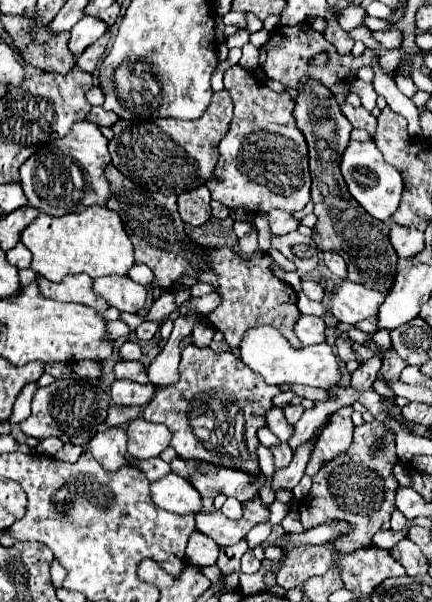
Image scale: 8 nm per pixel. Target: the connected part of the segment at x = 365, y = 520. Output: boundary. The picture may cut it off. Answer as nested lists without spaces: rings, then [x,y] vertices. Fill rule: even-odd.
[[[372,421],[372,423],[364,423],[356,427],[350,451],[326,463],[326,467],[322,467],[322,471],[318,471],[318,475],[312,477],[314,485],[308,493],[308,499],[304,497],[298,503],[302,525],[310,529],[330,519],[346,519],[348,523],[352,523],[352,531],[346,537],[340,537],[334,543],[328,543],[328,547],[342,555],[356,551],[358,547],[368,547],[372,541],[372,535],[382,527],[382,523],[390,521],[390,515],[396,509],[394,493],[396,493],[398,481],[392,473],[394,459],[396,459],[394,435],[386,431],[382,423]],[[376,441],[380,443],[380,451],[372,455],[372,445]]]

